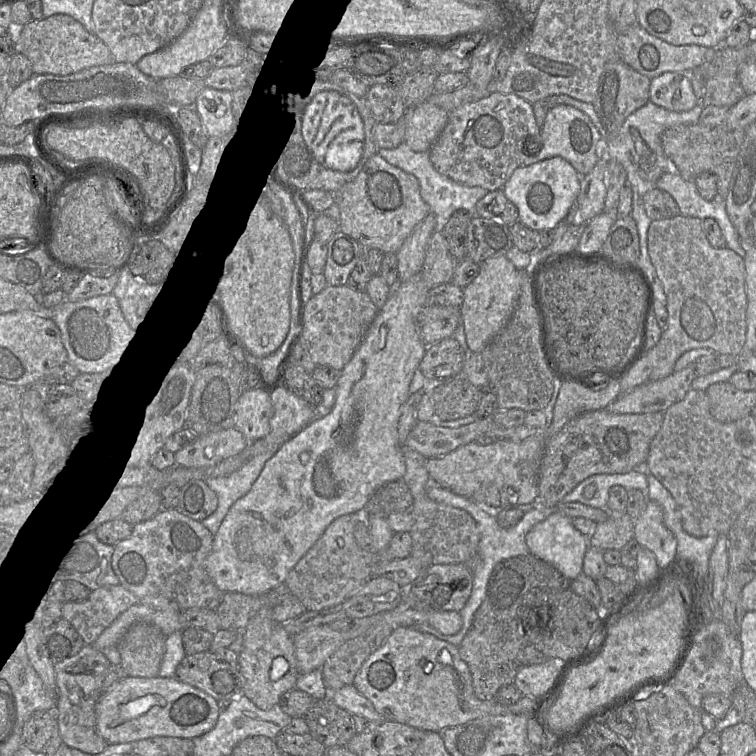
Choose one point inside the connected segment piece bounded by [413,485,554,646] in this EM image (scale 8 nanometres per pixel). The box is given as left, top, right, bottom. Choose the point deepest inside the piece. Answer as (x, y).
(496, 543)

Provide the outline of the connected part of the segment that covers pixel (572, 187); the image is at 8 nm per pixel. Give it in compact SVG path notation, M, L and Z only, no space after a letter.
M554 156L528 166L519 166L502 188L518 210L518 221L542 231L555 229L575 205L580 192L580 174L564 158Z

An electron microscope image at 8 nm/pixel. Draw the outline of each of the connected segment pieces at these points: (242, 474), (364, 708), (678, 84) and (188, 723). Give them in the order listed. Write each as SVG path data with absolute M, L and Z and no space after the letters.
M269 451L257 455L247 461L240 469L222 477L213 477L205 480L207 485L217 496L217 508L208 517L200 521L213 535L218 531L224 517L233 503L245 495L260 475L265 462L276 451Z
M353 684L346 685L335 692L330 692L330 697L340 708L352 715L363 716L372 724L384 721L374 705L362 695Z
M665 72L651 79L650 101L670 111L682 112L691 110L700 100L696 98L691 80L682 73Z
M126 676L114 682L95 705L97 733L110 744L136 742L157 736L192 739L209 732L219 714L217 700L176 677Z

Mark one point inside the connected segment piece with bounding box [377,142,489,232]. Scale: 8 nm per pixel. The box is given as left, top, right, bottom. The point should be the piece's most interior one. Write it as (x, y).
(444, 196)

